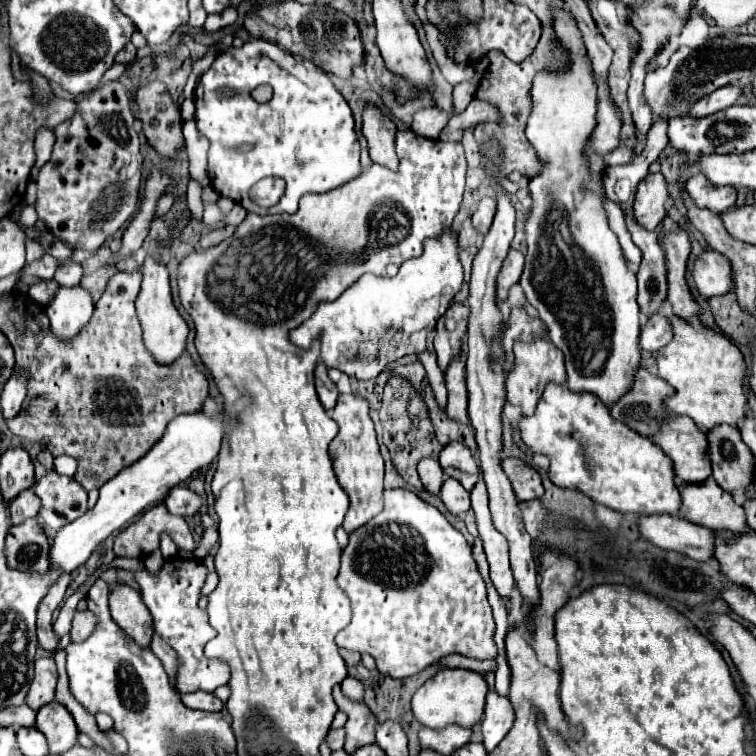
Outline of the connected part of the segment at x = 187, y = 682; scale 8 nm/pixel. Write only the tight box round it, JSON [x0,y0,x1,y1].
[136,556,230,694]

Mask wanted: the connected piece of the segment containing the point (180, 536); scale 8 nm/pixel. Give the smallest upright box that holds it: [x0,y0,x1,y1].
[114,504,196,558]

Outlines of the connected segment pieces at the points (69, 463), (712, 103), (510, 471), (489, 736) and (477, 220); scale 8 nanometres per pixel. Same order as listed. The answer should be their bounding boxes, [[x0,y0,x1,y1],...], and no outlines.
[[54,456,78,476],[690,86,742,118],[502,458,544,500],[480,690,514,752],[472,198,496,234]]

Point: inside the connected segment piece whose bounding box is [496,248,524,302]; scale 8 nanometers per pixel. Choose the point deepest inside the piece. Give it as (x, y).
(514, 264)

